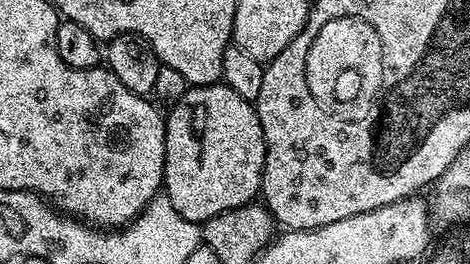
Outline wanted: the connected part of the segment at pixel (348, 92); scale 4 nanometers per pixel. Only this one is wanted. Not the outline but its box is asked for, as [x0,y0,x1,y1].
[305,18,385,120]

